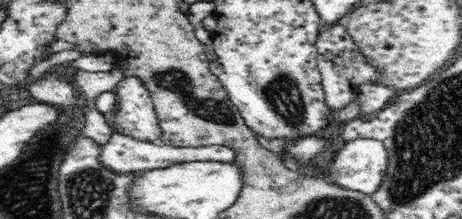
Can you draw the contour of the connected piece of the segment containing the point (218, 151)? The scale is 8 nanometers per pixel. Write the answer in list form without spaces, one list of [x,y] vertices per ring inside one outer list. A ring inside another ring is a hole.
[[[115,130],[109,142],[102,146],[99,161],[109,167],[115,173],[144,173],[154,169],[168,168],[176,163],[215,161],[219,163],[231,163],[236,158],[236,151],[223,145],[211,145],[199,148],[174,147],[160,143],[148,143],[147,141],[125,135],[120,130]]]

